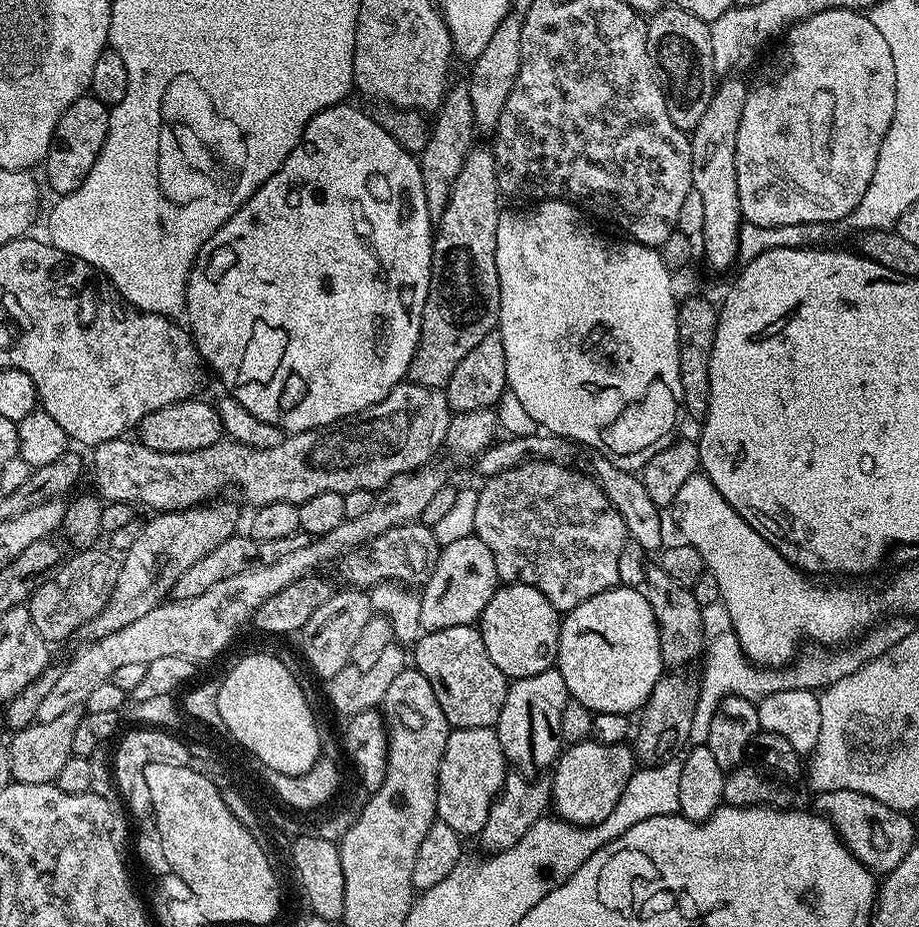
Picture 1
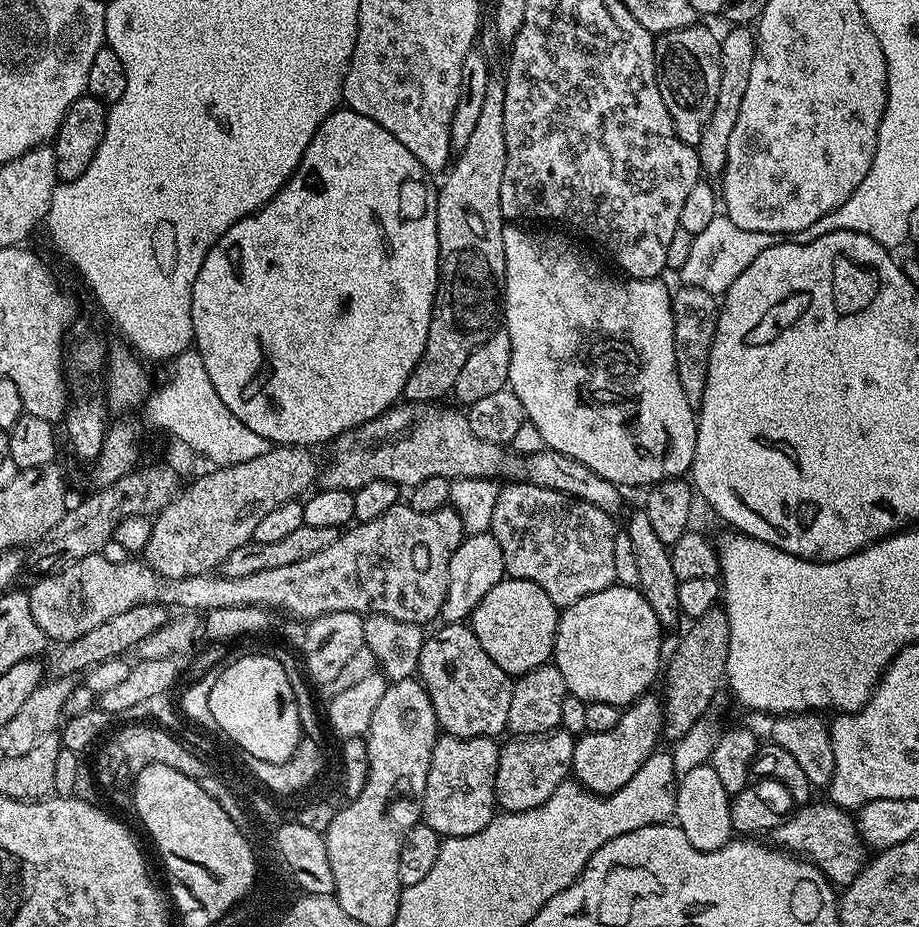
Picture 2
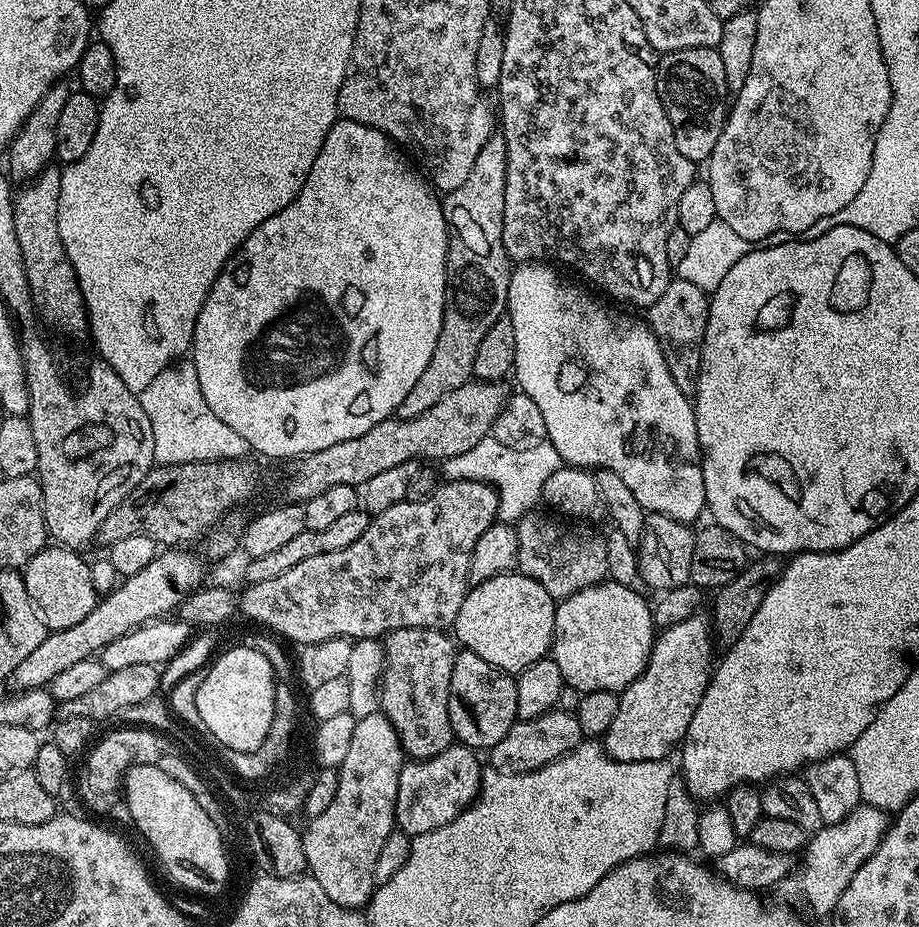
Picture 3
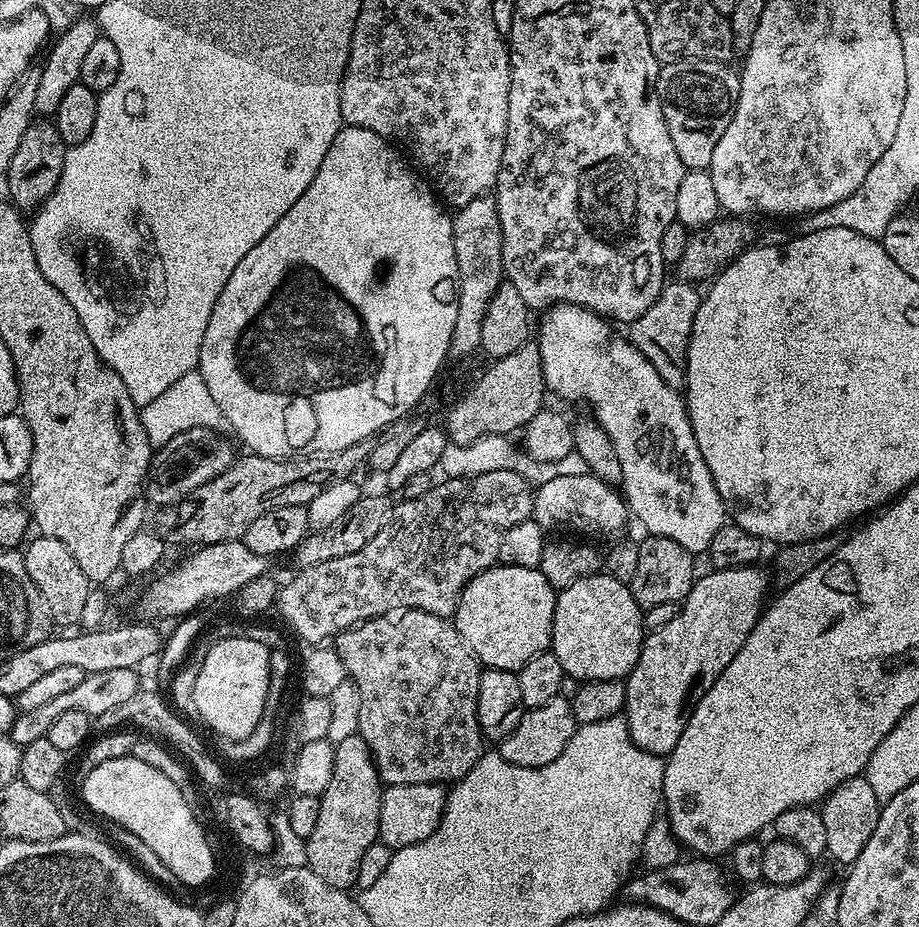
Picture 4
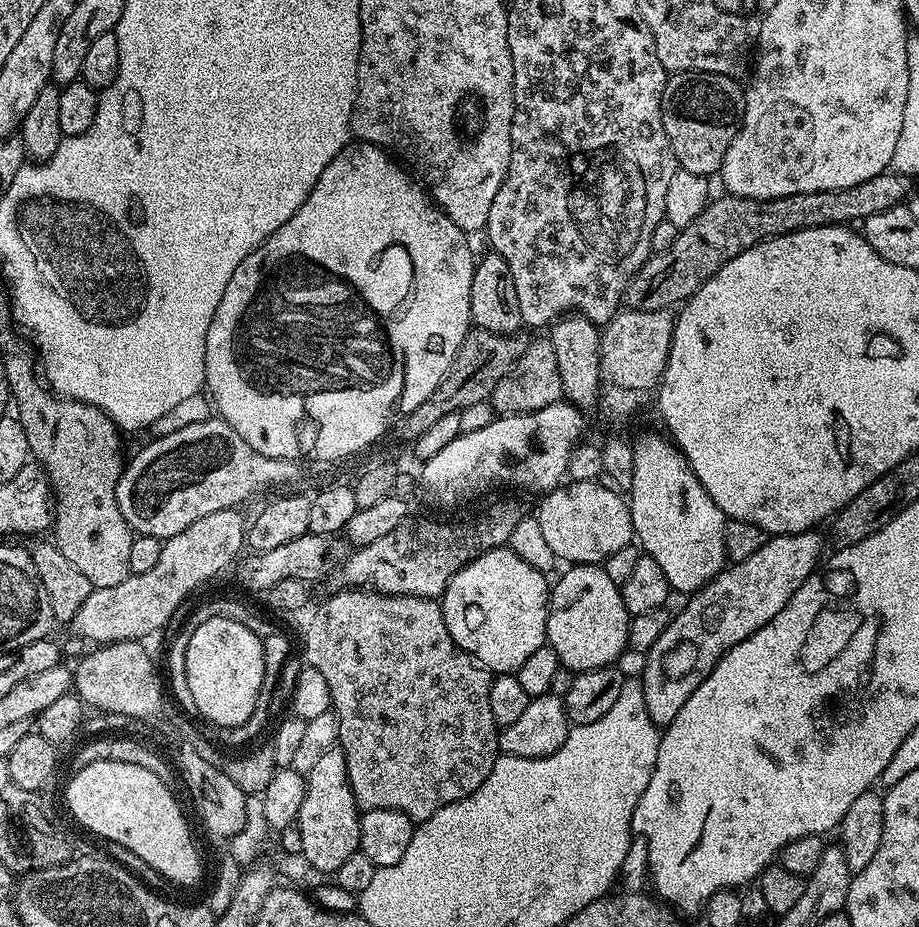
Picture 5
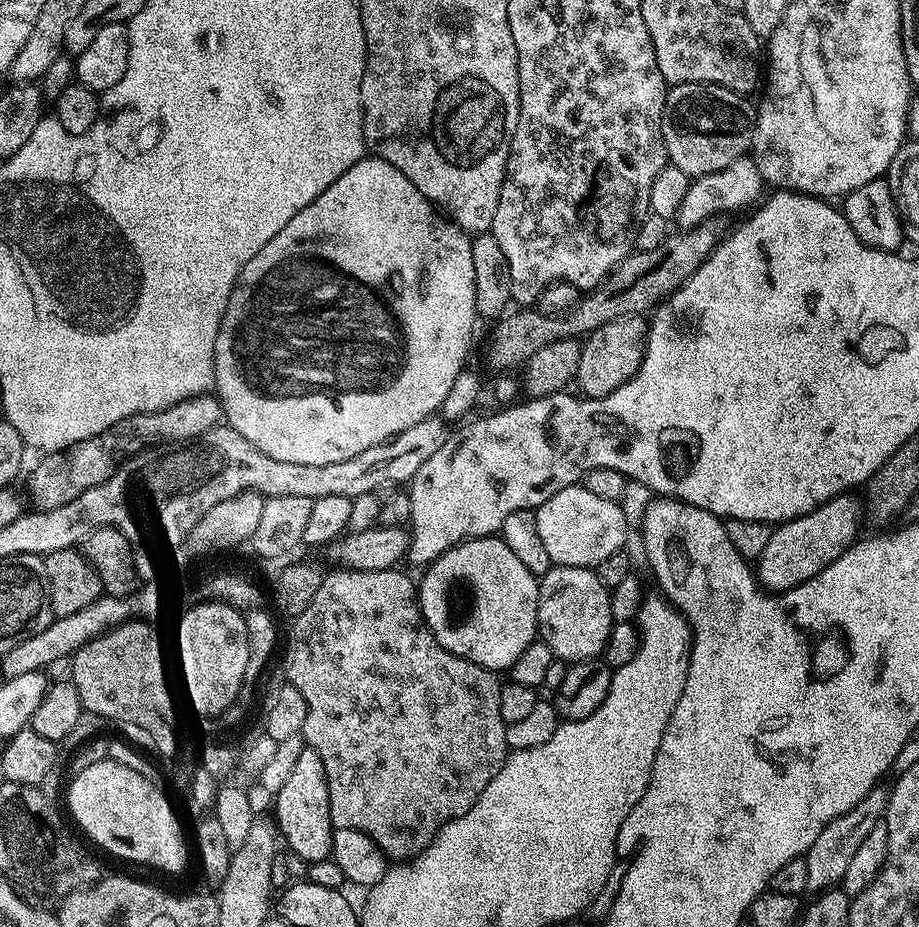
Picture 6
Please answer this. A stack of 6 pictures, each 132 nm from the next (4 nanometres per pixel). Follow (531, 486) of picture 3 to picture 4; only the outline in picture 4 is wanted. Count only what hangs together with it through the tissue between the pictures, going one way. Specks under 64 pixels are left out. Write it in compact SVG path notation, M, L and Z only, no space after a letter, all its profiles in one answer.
M490 434L469 444L449 443L448 448L442 450L442 458L438 465L438 472L441 472L439 475L445 480L453 480L463 476L486 474L490 470L514 470L514 474L520 474L533 486L545 484L550 482L550 478L558 478L559 476L589 475L582 454L578 454L574 450L570 454L566 454L566 458L558 458L558 462L538 462L534 458L527 456L517 445L515 448L510 441L511 439L508 436Z

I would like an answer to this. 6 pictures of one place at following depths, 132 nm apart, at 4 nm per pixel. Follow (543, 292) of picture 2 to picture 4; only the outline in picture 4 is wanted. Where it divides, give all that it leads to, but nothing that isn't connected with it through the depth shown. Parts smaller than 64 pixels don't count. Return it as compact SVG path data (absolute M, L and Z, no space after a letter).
M554 304L543 313L543 316L544 321L541 324L539 321L538 324L538 336L540 332L538 347L540 357L542 358L542 374L544 375L545 389L551 395L553 392L554 395L561 396L564 400L577 400L578 403L589 404L593 408L591 411L594 413L594 418L602 426L602 430L606 430L606 434L614 442L614 450L618 450L618 462L622 465L622 478L624 479L622 495L628 505L629 513L638 523L645 524L648 527L647 531L651 535L668 536L670 542L678 542L678 546L682 546L693 554L699 554L699 552L700 554L707 553L710 542L714 538L714 534L718 534L722 523L722 517L720 517L720 512L722 516L722 505L714 478L702 458L702 450L698 450L698 442L694 438L694 430L690 426L685 397L677 389L670 387L666 382L662 382L662 374L658 374L658 370L654 370L654 366L650 366L648 359L633 346L631 339L627 335L619 336L615 332L617 329L609 321L605 320L603 316L599 316L597 312L591 312L588 308L574 306L573 304Z

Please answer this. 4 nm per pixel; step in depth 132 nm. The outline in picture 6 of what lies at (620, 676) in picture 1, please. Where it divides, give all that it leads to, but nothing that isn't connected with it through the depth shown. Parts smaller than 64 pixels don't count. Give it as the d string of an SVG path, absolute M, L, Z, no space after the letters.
M553 566L544 576L539 577L540 601L538 602L538 618L536 626L539 639L550 646L553 657L557 661L579 662L595 660L605 651L608 636L614 625L612 618L612 600L610 590L590 568L562 568Z

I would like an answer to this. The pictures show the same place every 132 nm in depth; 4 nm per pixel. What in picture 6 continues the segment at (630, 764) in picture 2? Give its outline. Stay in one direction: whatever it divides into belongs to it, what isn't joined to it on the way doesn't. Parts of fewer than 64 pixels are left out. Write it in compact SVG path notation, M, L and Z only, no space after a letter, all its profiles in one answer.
M845 494L834 497L830 502L818 506L810 514L787 520L785 524L773 527L770 542L766 542L766 550L762 550L758 561L758 580L769 593L786 592L797 588L802 582L814 578L830 562L837 560L847 548L852 547L857 539L856 523L862 520L862 504L855 500L855 495Z

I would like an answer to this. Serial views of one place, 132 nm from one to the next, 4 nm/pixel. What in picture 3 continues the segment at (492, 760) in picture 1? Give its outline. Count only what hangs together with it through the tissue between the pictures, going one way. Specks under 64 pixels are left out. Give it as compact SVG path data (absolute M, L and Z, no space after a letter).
M453 742L449 748L434 754L428 760L405 763L400 769L400 782L398 784L398 798L396 799L396 828L405 832L409 838L425 836L430 830L438 830L446 826L458 814L465 812L480 795L480 777L482 763L475 751L459 742Z

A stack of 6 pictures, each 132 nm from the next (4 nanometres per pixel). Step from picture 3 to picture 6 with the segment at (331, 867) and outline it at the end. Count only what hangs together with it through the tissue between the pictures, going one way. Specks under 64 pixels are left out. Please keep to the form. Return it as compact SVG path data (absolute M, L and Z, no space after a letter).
M305 746L298 758L298 762L294 763L294 770L291 771L290 778L283 783L280 792L275 793L275 814L274 824L286 848L294 856L299 856L305 862L326 860L331 857L334 829L330 818L330 790L328 789L328 779L326 778L326 770L322 764L322 758L313 748Z

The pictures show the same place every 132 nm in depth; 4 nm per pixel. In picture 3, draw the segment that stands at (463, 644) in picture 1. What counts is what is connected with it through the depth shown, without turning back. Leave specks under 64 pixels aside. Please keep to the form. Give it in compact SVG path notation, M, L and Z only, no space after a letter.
M464 650L457 655L452 671L452 695L455 703L457 705L460 703L468 711L469 718L472 719L472 724L466 725L465 728L457 727L454 732L455 739L470 749L481 750L480 748L484 748L484 750L491 750L495 744L502 742L502 738L506 738L506 734L518 719L516 715L518 690L516 689L515 679L509 673L500 668L495 668L490 662L486 662L486 658L480 658L476 652Z

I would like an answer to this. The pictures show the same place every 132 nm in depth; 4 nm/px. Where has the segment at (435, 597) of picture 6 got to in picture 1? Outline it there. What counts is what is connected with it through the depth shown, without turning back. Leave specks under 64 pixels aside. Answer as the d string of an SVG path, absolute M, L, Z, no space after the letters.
M505 583L497 587L478 627L492 661L509 678L542 674L557 663L560 655L561 613L548 596L529 584Z

